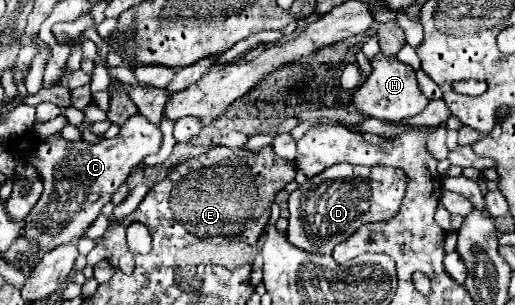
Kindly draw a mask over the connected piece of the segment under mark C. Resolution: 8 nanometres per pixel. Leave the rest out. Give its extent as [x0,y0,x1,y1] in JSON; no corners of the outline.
[25,114,163,254]

